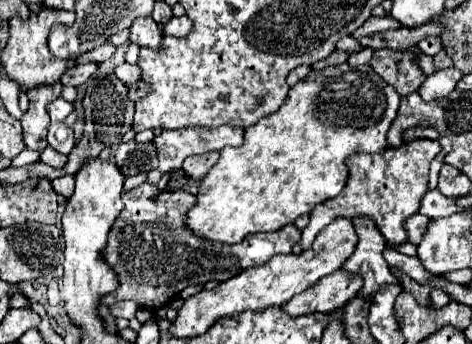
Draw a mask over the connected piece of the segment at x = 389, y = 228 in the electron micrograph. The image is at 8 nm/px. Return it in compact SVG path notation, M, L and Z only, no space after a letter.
M419 138L419 140L403 142L397 148L387 148L381 154L357 152L349 156L347 158L347 168L349 168L347 186L343 188L341 196L335 196L333 200L327 200L325 204L319 204L317 208L313 208L311 222L303 230L301 248L307 250L313 244L319 230L323 230L337 216L345 216L345 218L371 216L377 222L381 234L385 236L387 246L405 242L407 234L403 230L403 222L419 210L421 198L427 192L429 164L439 152L441 152L441 144L437 140Z

